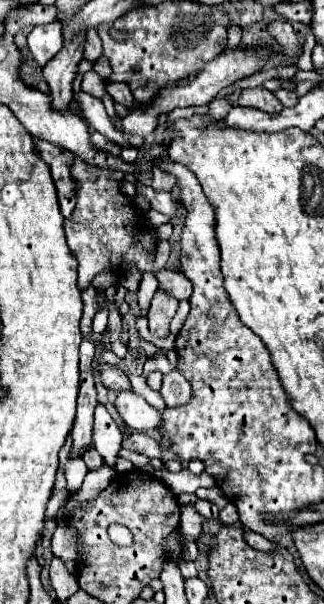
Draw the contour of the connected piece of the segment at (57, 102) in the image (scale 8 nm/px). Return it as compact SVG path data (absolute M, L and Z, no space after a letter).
M75 42L75 46L67 46L43 68L43 78L51 90L51 108L65 112L73 102L71 82L77 76L77 64L83 58L83 44Z

